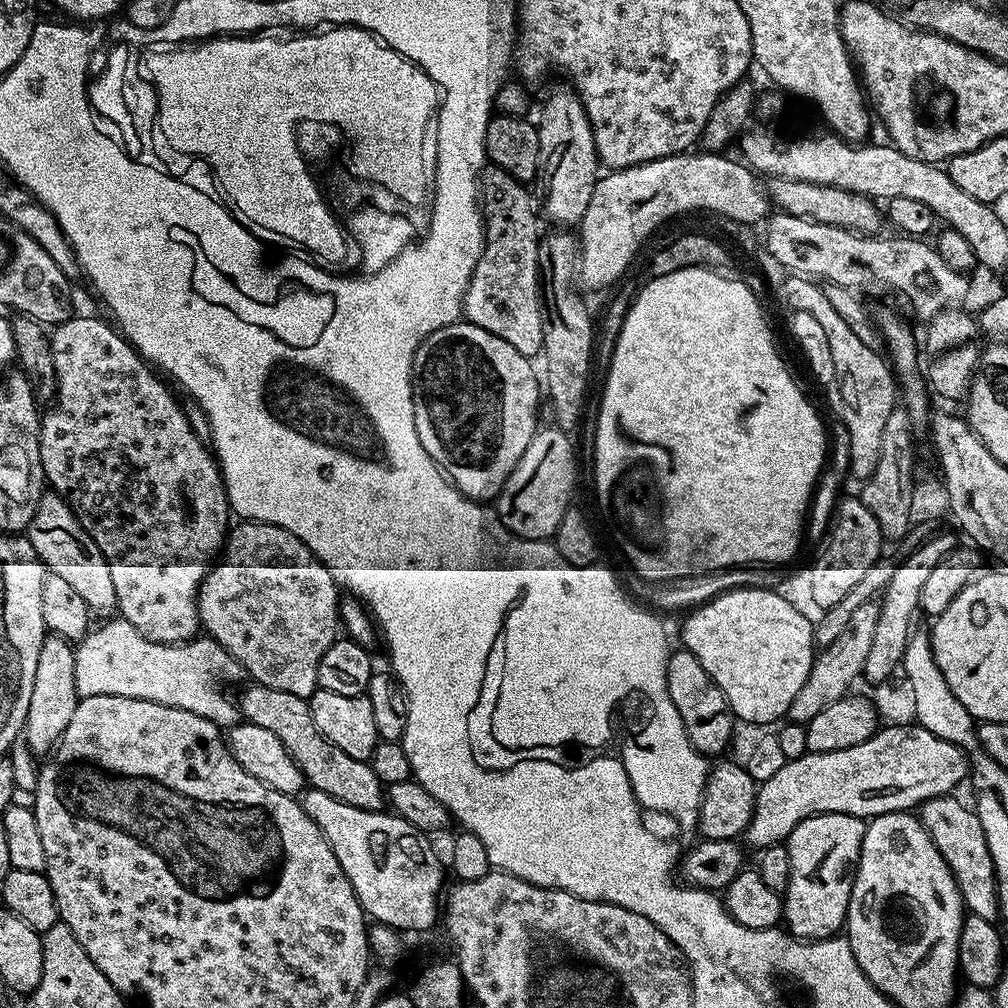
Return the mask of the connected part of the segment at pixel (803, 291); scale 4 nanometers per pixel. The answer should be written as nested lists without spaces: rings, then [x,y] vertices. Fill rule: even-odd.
[[[789,275],[782,287],[782,293],[790,309],[808,311],[827,335],[833,354],[835,379],[838,387],[840,386],[840,400],[848,407],[842,421],[849,434],[848,467],[851,474],[857,476],[857,481],[869,480],[874,474],[874,466],[878,466],[882,450],[882,430],[886,427],[890,414],[898,407],[897,377],[889,361],[880,352],[870,350],[870,346],[863,344],[858,334],[854,334],[854,330],[846,326],[846,321],[838,315],[838,310],[834,310],[827,291],[815,279]]]

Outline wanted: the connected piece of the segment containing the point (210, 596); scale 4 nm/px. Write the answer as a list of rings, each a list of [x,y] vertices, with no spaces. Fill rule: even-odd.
[[[240,522],[229,531],[218,562],[200,580],[200,622],[203,631],[232,653],[255,683],[308,698],[318,687],[318,662],[322,662],[322,654],[330,650],[342,628],[339,591],[331,570],[290,530],[273,524]]]

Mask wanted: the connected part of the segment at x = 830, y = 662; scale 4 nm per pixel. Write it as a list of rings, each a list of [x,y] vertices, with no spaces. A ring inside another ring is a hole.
[[[879,603],[860,604],[848,616],[848,621],[840,628],[840,633],[825,646],[819,649],[818,655],[813,659],[812,669],[802,682],[802,690],[794,694],[794,702],[790,702],[787,719],[793,724],[808,725],[814,714],[822,714],[826,706],[844,699],[853,691],[852,683],[863,677],[866,657],[870,654],[870,645],[874,642],[874,630],[878,626]]]

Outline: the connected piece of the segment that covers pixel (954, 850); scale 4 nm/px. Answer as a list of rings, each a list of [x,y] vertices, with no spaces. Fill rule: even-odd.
[[[955,795],[935,796],[919,805],[918,819],[930,834],[934,846],[952,871],[965,909],[978,918],[995,921],[1000,915],[1000,899],[996,889],[996,871],[990,850],[986,846],[986,834],[975,811],[968,808]]]

